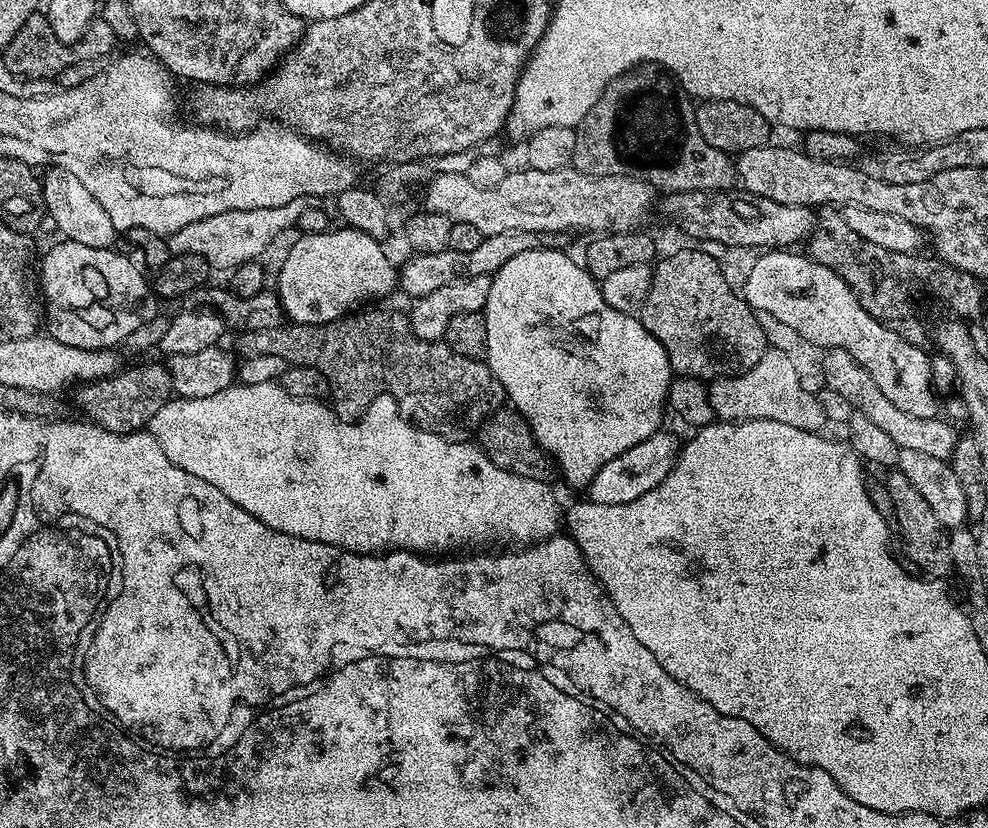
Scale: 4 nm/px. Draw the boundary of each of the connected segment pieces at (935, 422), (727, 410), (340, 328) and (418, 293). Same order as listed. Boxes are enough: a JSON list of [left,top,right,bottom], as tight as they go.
[[820,348,958,461],[708,346,826,433],[234,306,506,442],[398,232,557,298]]

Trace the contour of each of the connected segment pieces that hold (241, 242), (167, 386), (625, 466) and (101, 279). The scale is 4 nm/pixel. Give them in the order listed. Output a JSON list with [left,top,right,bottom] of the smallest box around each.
[[167,196,310,270],[75,363,173,432],[586,430,681,504],[38,239,158,349]]

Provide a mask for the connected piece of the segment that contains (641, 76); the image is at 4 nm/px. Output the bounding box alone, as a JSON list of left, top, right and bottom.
[571,66,737,193]

